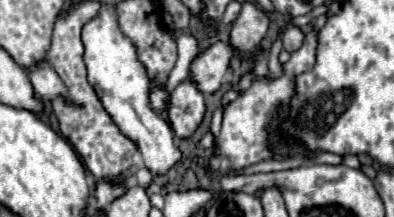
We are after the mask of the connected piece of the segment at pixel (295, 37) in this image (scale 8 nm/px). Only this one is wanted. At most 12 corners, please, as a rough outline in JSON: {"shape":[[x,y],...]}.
{"shape":[[292,26],[284,32],[282,44],[296,52],[304,42],[304,32]]}

